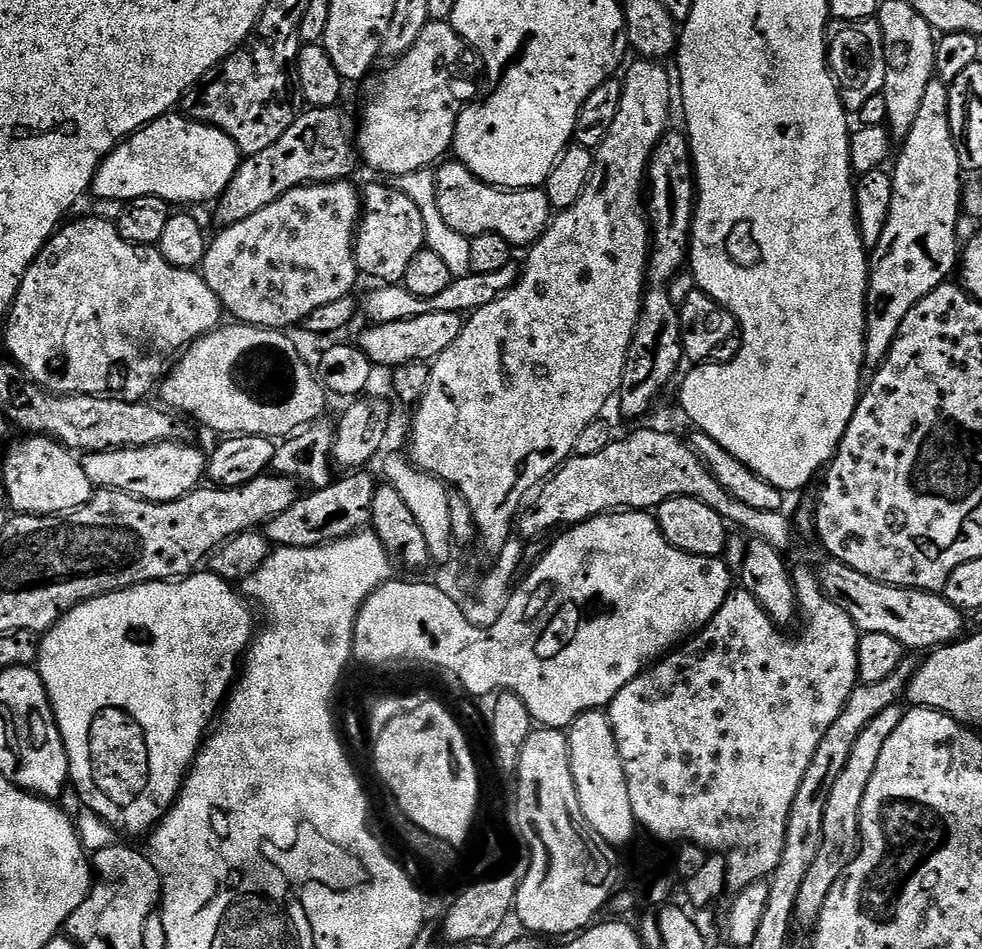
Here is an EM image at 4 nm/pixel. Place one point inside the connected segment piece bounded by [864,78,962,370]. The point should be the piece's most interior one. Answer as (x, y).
(917, 251)

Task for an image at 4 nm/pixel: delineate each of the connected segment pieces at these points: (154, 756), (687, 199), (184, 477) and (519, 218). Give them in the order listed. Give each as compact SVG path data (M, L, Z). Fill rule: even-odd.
M207 570L197 571L178 580L151 580L148 584L135 584L90 598L70 611L63 613L54 627L43 633L40 640L38 671L48 691L52 713L68 755L68 775L71 787L76 787L85 809L93 811L105 824L117 833L140 836L151 833L172 808L176 796L184 784L184 778L206 739L206 733L219 717L242 668L242 661L258 631L258 623L252 617L254 608L231 583Z
M669 130L658 142L648 163L646 177L646 215L650 229L650 251L648 254L647 279L664 284L688 259L688 241L692 238L692 213L696 207L696 181L692 170L692 147L683 131Z
M188 442L151 444L141 448L111 448L109 452L89 452L83 457L86 478L97 489L125 492L155 504L174 502L201 487L206 476L206 456Z
M444 162L435 169L438 211L450 230L469 238L478 234L498 234L513 249L524 250L536 243L554 219L554 209L539 188L496 188L476 179L466 165ZM441 167L441 168L440 168ZM440 168L440 169L439 169Z

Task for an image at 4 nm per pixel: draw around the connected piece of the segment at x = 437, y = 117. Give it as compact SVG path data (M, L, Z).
M433 20L426 26L426 30L422 30L422 34L418 34L418 42L414 42L407 54L393 63L396 65L381 78L376 93L369 98L364 108L364 117L354 136L358 156L363 163L365 160L374 171L384 172L385 177L401 176L431 169L447 157L444 156L447 152L449 155L456 123L469 99L468 91L472 88L468 81L468 60L464 57L464 51L464 39L455 32L451 23Z

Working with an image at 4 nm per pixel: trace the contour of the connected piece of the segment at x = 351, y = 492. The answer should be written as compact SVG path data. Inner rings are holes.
M364 470L353 471L345 475L348 476L345 480L337 479L325 488L309 491L309 496L301 495L294 506L286 510L286 514L278 514L278 518L267 524L266 535L269 541L282 548L313 548L361 531L371 521L377 486L377 481L371 480L366 473Z

